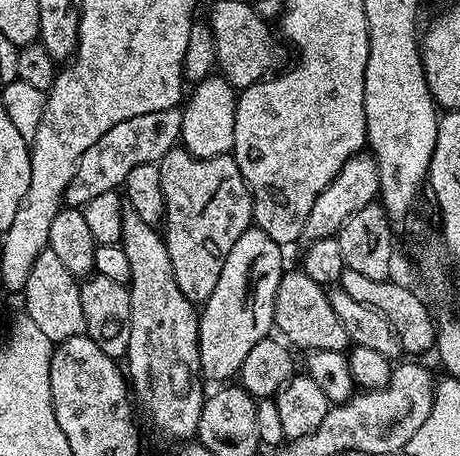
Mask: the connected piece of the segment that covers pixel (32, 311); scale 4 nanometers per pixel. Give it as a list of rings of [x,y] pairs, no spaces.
[[[50,248],[36,258],[32,265],[32,274],[28,274],[28,282],[24,289],[26,296],[25,315],[36,322],[36,327],[48,337],[54,345],[63,344],[73,336],[86,335],[86,323],[84,322],[84,310],[80,306],[80,280],[67,270],[61,259],[52,254]]]

